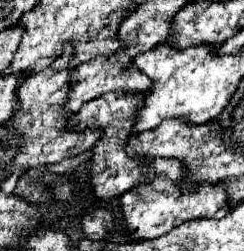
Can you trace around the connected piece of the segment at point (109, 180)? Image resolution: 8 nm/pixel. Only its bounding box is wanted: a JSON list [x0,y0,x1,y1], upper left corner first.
[72,90,154,200]

